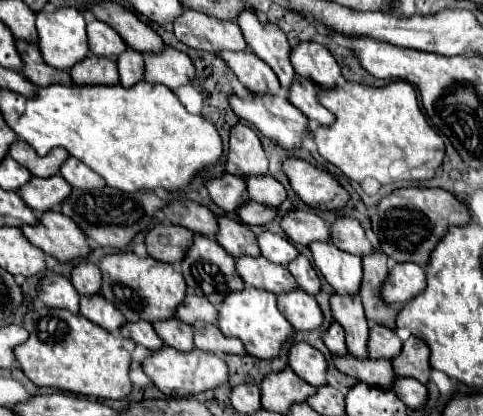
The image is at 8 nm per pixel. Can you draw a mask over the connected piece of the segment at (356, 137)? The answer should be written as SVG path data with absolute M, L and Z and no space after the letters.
M343 81L339 83L339 87L335 89L329 89L329 91L319 91L319 103L323 107L327 107L333 115L335 115L335 123L331 127L317 127L315 125L311 127L311 135L313 135L313 141L321 153L321 157L325 157L329 163L333 163L335 167L339 167L349 179L357 181L357 183L363 183L365 179L377 179L381 185L391 185L391 183L399 183L399 181L427 181L427 179L433 179L435 177L435 171L443 165L443 157L445 157L445 145L443 145L443 139L435 133L435 129L427 123L421 107L419 107L419 99L417 99L417 91L413 89L413 85L409 85L407 81L395 81L387 87L369 87L369 85L359 85L359 83L349 83L349 81Z

